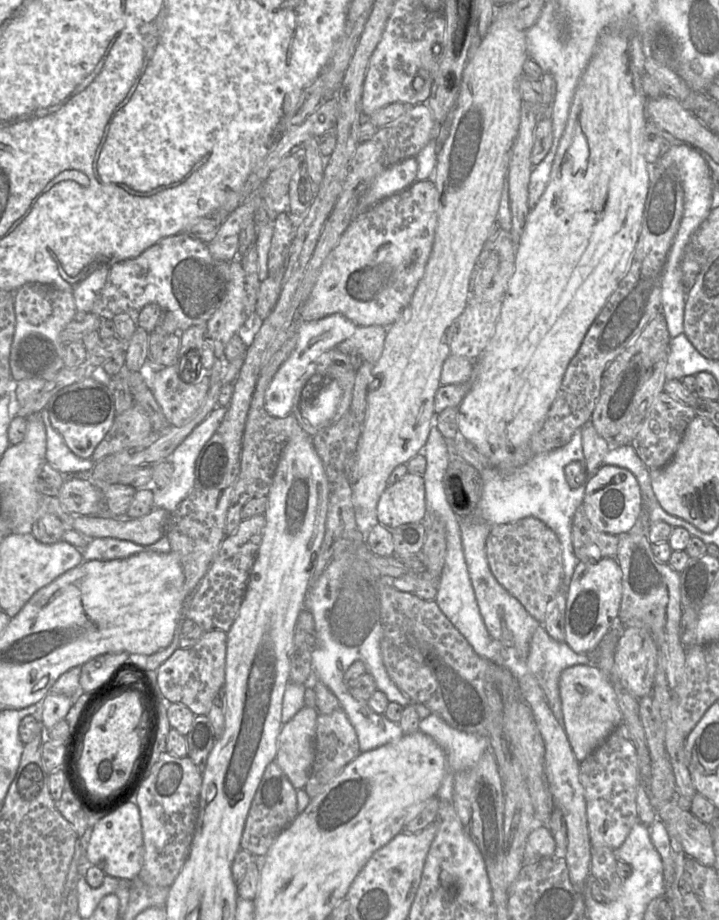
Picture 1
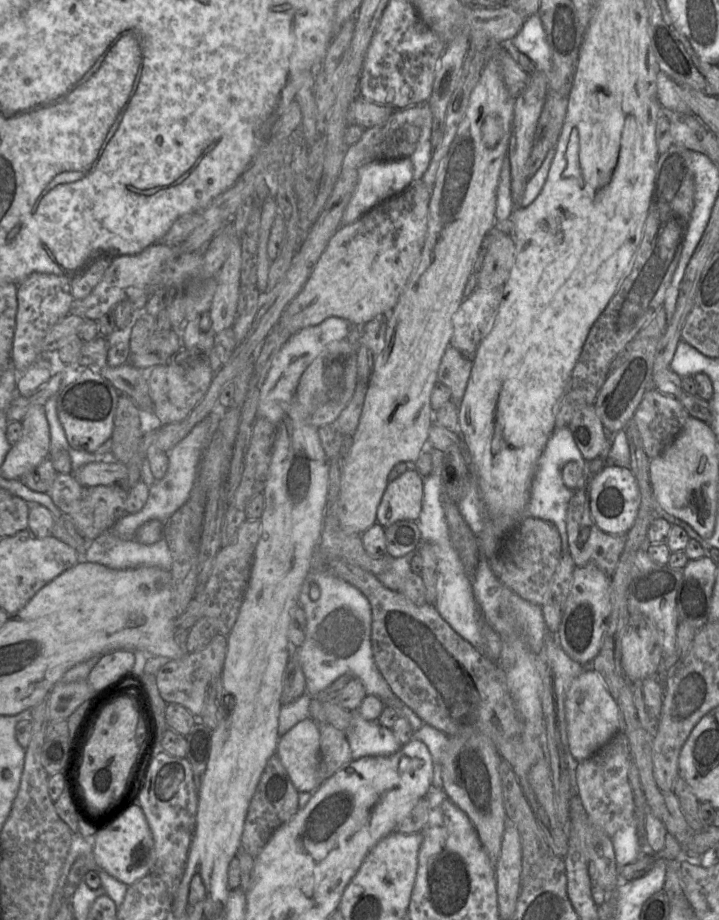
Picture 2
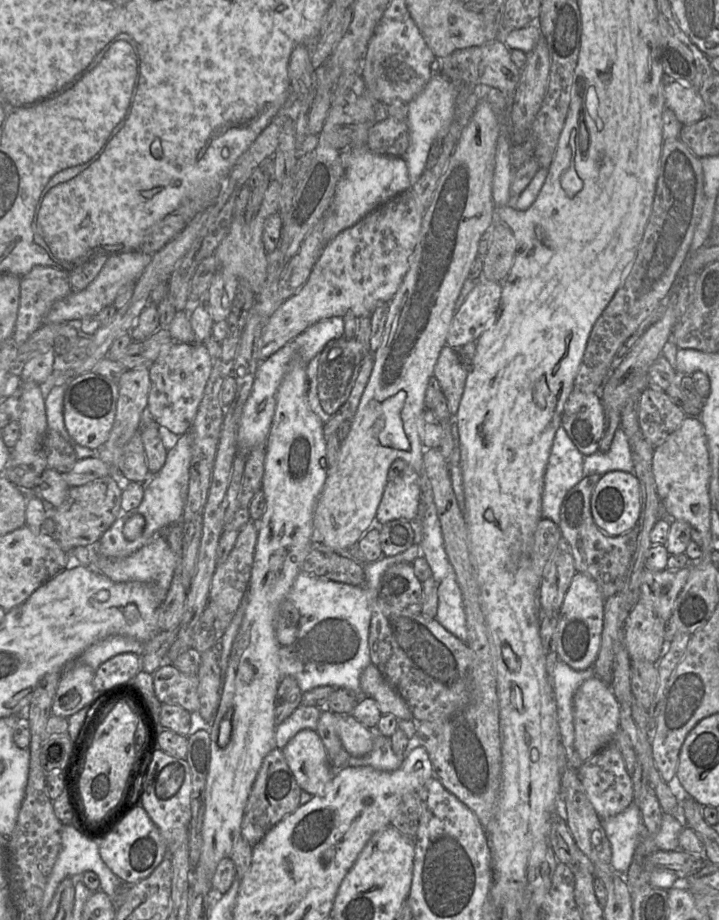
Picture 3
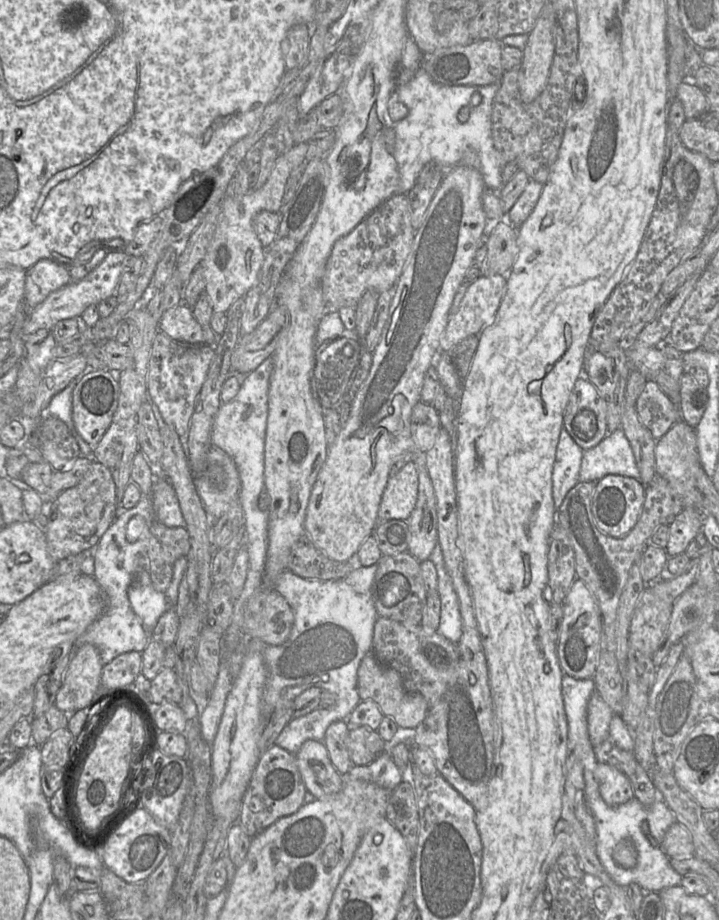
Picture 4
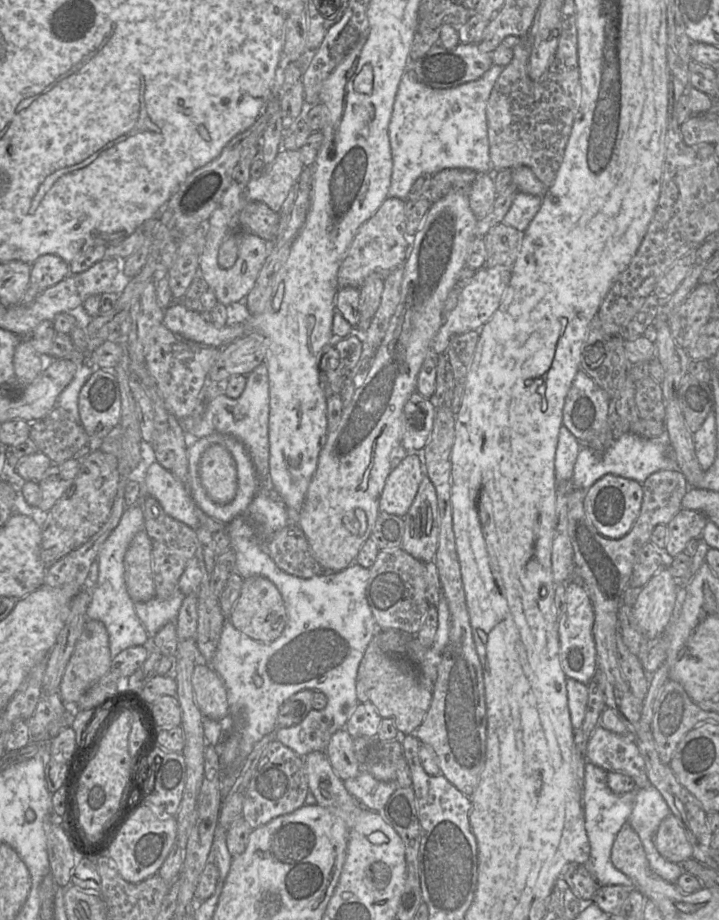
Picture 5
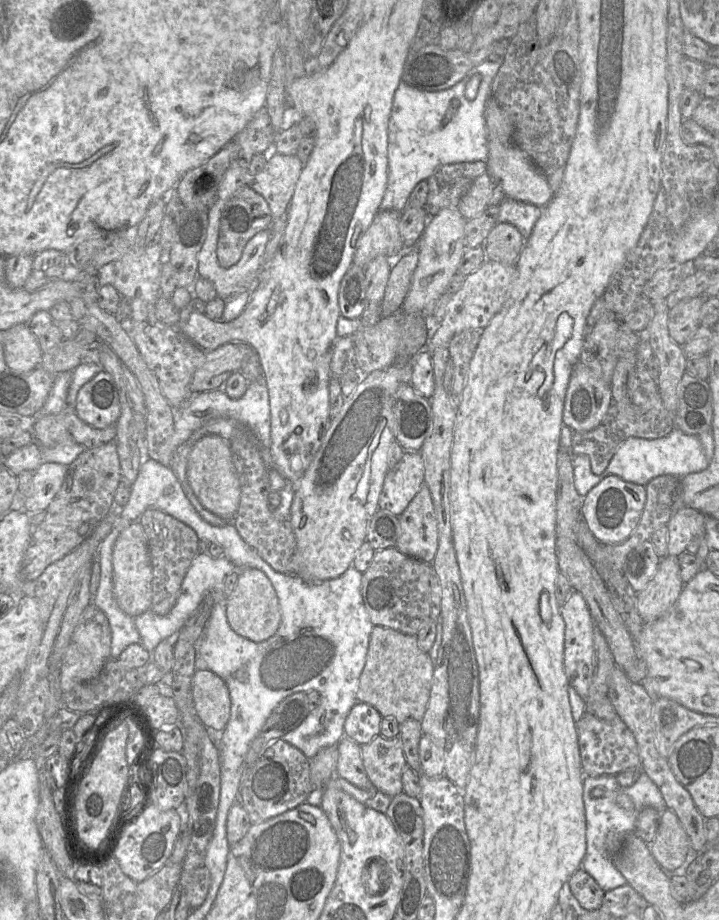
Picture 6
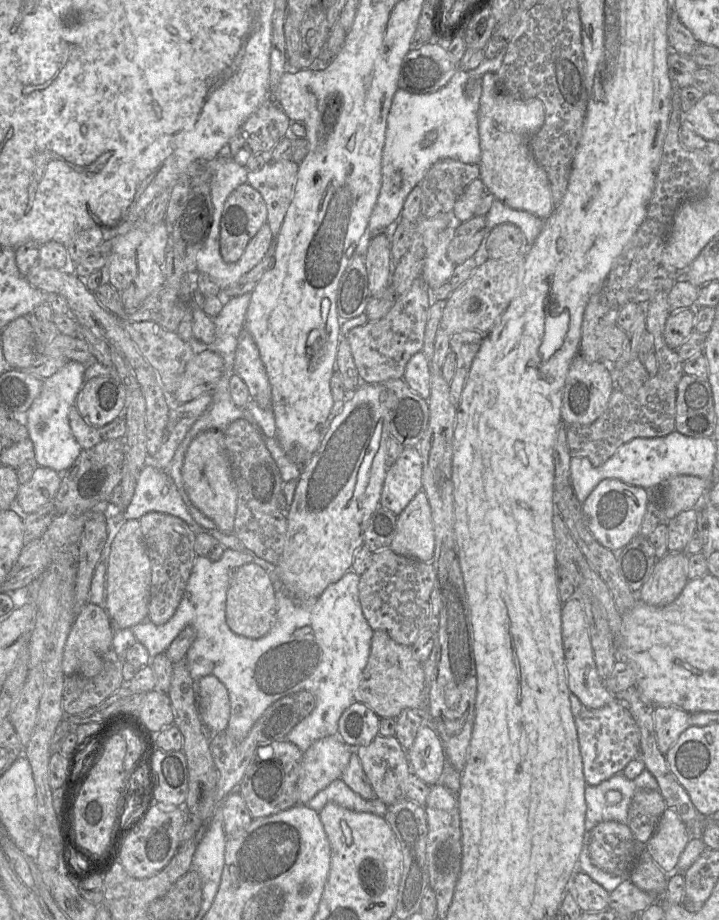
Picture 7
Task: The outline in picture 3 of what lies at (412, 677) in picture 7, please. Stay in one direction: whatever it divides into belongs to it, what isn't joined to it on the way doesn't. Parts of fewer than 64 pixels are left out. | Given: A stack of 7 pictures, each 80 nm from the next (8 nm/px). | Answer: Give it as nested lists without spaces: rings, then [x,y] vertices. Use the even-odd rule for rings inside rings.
[[[373,663],[362,671],[360,687],[364,696],[377,702],[382,714],[393,714],[398,720],[413,719],[407,703]]]

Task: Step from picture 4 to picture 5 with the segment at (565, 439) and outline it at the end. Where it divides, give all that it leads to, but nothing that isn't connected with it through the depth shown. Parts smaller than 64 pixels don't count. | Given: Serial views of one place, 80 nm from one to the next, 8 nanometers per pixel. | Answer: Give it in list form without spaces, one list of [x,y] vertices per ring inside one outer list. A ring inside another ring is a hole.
[[[561,426],[555,455],[556,482],[570,481],[582,443],[566,428]]]

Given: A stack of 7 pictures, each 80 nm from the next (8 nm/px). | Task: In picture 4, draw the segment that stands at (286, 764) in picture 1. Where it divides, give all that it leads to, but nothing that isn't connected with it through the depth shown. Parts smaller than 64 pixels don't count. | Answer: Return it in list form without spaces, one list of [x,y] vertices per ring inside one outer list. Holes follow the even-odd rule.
[[[305,741],[295,758],[307,791],[316,799],[331,798],[341,790],[344,776],[333,766],[324,742]]]

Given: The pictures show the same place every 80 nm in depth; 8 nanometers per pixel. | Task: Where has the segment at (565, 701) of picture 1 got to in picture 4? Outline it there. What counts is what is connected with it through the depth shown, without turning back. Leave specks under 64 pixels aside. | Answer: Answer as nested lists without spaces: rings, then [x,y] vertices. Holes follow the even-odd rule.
[[[594,691],[587,705],[588,735],[593,747],[609,739],[609,724],[614,715],[610,706]]]

